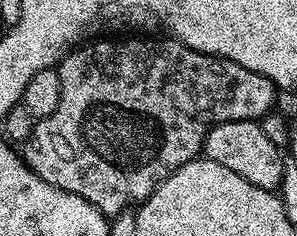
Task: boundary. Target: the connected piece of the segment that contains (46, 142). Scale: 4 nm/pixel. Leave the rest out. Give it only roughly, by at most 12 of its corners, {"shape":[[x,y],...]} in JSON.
{"shape":[[174,37],[95,41],[21,156],[114,219],[272,81]]}

